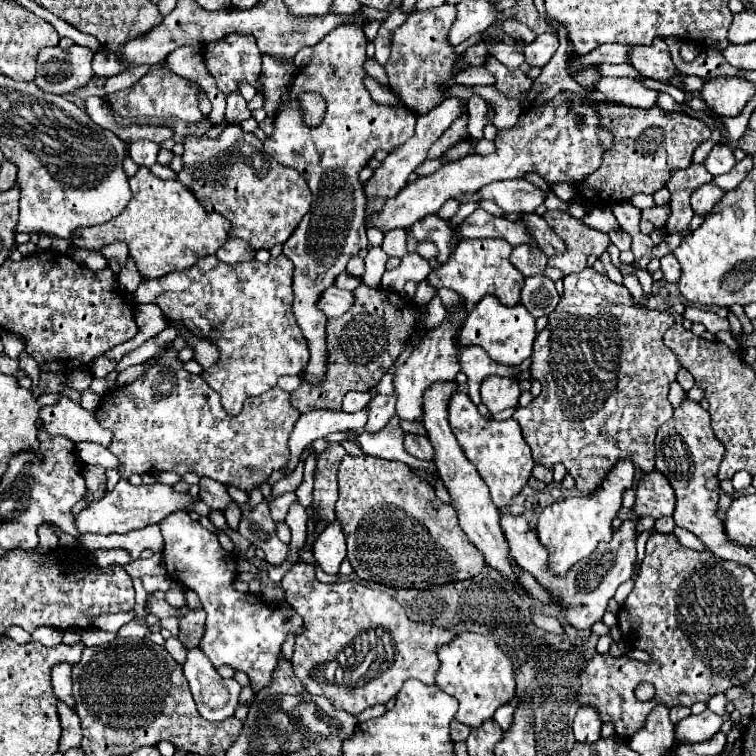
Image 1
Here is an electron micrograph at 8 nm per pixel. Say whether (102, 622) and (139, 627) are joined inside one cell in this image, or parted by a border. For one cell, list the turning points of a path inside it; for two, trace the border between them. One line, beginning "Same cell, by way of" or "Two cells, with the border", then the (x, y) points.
Two cells, with the border (116, 633), (123, 625), (127, 625), (127, 623), (130, 623), (137, 617)

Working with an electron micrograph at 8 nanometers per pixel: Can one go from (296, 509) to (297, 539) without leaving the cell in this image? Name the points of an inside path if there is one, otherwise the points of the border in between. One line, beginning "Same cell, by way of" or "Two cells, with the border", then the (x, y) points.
Same cell, by way of (298, 524)

